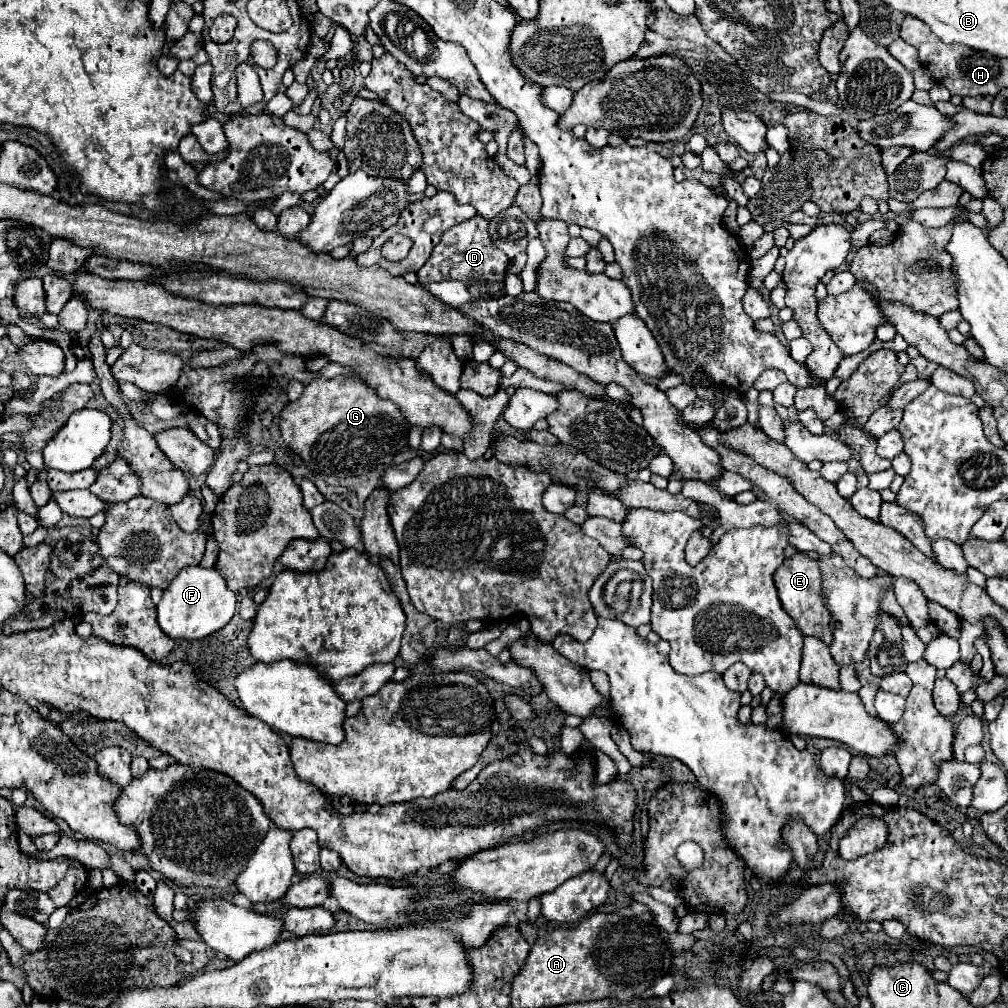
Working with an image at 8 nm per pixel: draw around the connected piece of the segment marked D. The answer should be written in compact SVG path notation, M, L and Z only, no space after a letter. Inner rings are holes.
M476 214L474 218L450 228L442 240L438 242L438 246L432 250L432 256L428 258L428 262L416 272L418 274L418 282L428 286L430 282L442 282L442 280L460 280L462 284L470 286L472 282L476 284L490 284L492 280L500 282L506 276L506 268L508 268L508 256L498 250L492 242L492 236L488 232L488 220L480 214Z

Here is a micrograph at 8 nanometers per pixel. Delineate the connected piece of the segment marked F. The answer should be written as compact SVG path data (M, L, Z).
M188 566L164 590L162 600L158 604L158 626L170 638L196 640L224 628L234 616L234 610L236 596L214 568L206 570L202 566Z

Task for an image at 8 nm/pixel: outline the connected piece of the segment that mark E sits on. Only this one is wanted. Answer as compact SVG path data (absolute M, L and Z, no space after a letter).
M796 552L792 558L788 558L780 564L780 568L774 574L774 584L778 588L780 602L782 602L784 610L792 616L796 628L802 634L816 636L816 638L824 640L824 644L830 644L832 642L832 626L830 626L832 620L830 620L828 612L824 612L824 600L820 600L818 560L812 560L810 556Z

